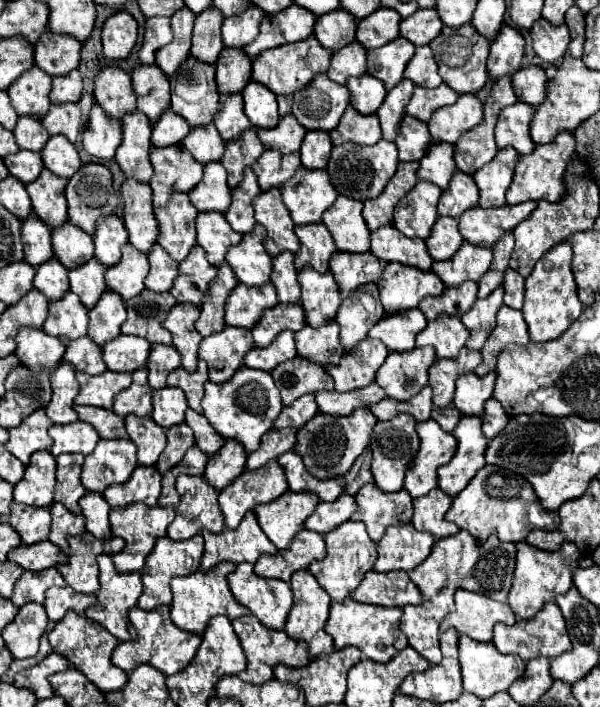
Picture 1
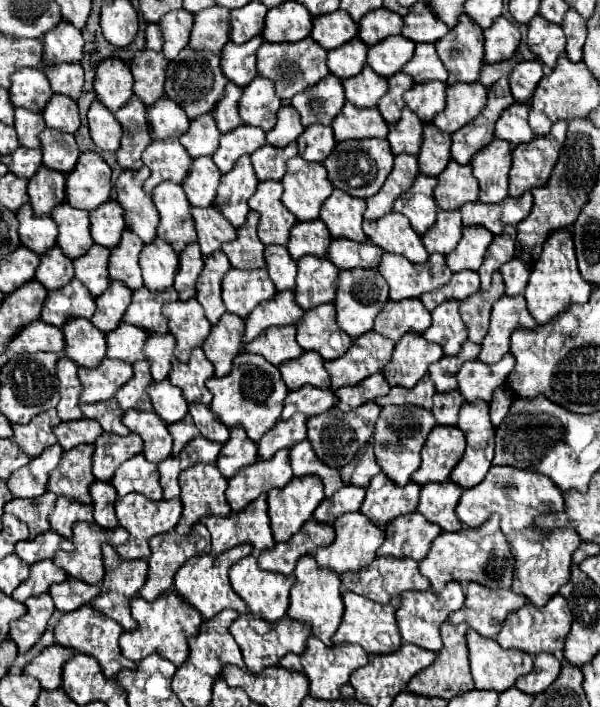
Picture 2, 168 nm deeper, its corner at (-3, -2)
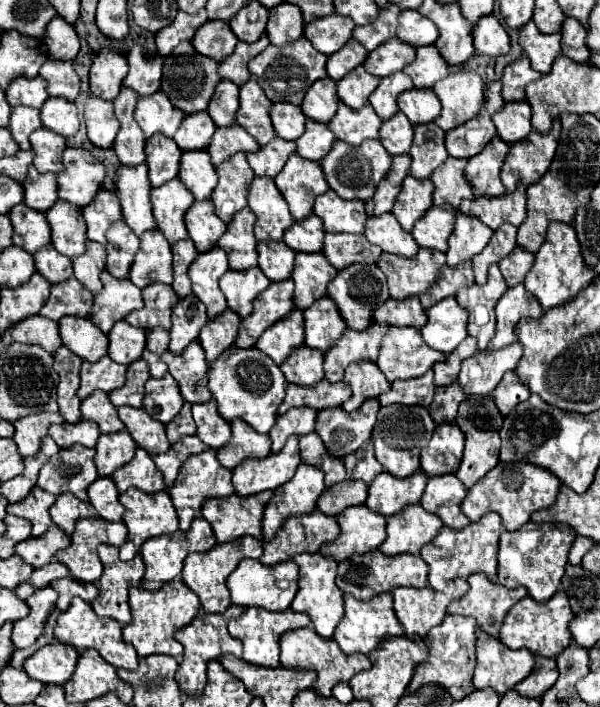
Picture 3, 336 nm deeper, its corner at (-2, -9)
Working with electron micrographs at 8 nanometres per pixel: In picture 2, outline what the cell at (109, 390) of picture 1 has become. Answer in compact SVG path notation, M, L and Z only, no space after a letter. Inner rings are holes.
M105 358L95 370L79 368L79 378L85 386L81 394L81 402L97 404L111 400L115 392L133 376L133 368L127 362L111 362Z

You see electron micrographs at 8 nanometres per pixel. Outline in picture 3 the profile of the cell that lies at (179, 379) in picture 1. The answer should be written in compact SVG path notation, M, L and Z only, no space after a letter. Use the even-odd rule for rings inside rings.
M192 341L180 355L164 351L162 361L168 365L170 375L180 383L180 393L188 403L206 403L212 399L212 393L200 385L208 371L208 363L198 341Z

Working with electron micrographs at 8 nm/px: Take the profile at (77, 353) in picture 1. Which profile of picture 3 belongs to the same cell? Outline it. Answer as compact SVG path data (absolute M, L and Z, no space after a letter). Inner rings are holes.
M62 317L58 321L62 343L86 361L98 361L108 351L108 335L88 317Z

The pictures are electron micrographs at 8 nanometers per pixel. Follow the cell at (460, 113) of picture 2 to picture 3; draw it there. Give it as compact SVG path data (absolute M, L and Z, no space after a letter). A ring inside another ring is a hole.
M458 71L434 83L434 93L442 103L442 113L436 123L448 131L470 117L476 117L484 101L484 81L474 71Z

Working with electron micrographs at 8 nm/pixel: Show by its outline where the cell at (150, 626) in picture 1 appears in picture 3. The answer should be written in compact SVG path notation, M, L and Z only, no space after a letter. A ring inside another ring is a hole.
M182 577L168 581L166 585L162 585L156 591L132 587L130 589L132 621L122 629L124 641L130 643L140 657L154 655L154 653L178 657L178 655L182 655L182 645L174 639L174 631L188 625L192 621L192 617L196 617L198 609L200 609L198 595L190 591L190 587L182 581Z

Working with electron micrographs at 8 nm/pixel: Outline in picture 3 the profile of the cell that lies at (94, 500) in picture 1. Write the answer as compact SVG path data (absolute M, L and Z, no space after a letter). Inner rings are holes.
M98 477L94 485L88 489L88 497L92 507L98 511L98 515L106 521L120 521L124 507L118 501L118 489L112 481L112 477Z

